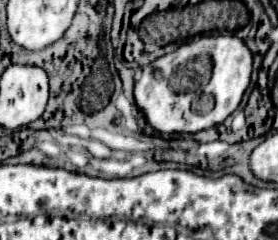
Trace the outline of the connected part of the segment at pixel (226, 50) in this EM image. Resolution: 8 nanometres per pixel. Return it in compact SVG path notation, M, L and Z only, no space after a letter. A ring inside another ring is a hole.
M229 31L201 35L143 67L141 79L135 83L135 101L153 129L161 133L195 133L223 123L239 107L251 85L251 73L253 53L243 39ZM201 95L211 95L215 105L197 105L193 109Z

